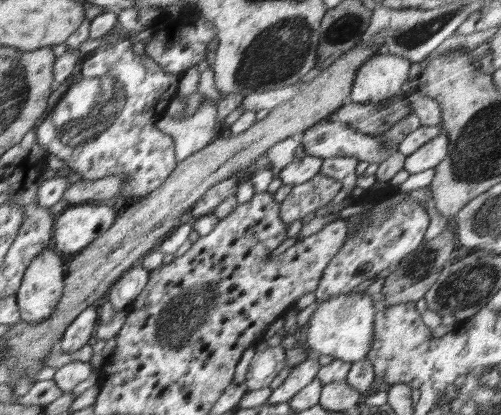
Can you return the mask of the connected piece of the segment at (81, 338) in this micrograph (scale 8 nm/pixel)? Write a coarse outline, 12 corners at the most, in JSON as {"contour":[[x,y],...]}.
{"contour":[[100,309],[82,312],[66,331],[59,350],[76,353],[96,335]]}

